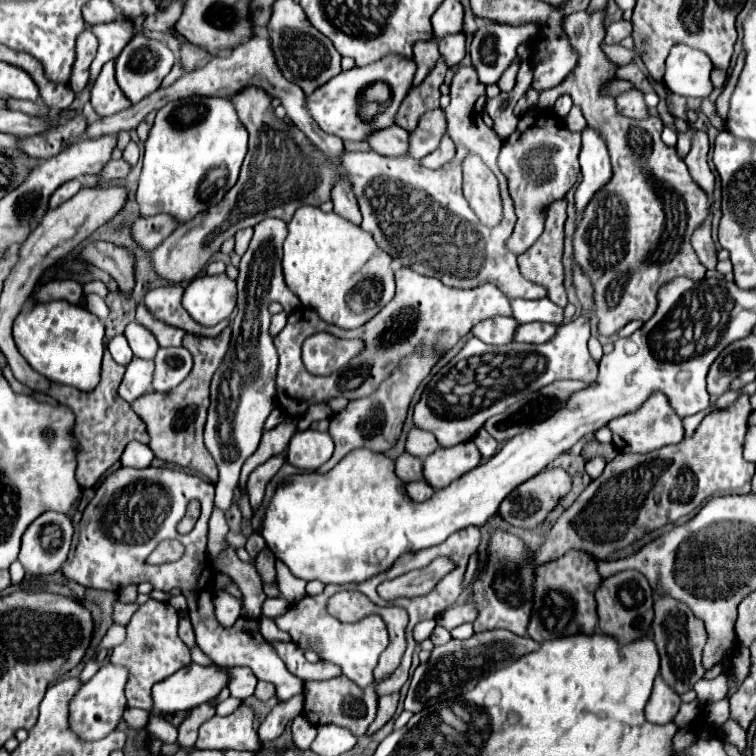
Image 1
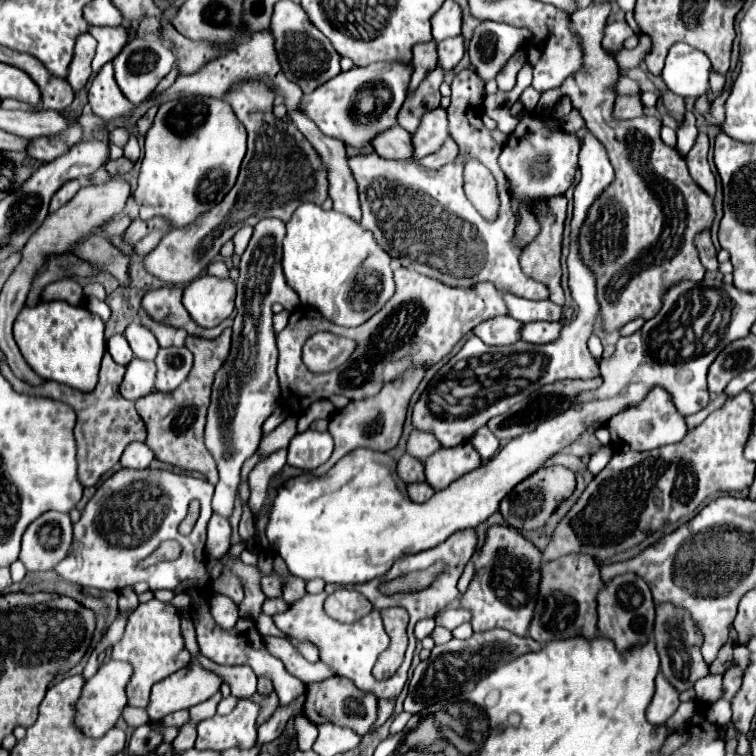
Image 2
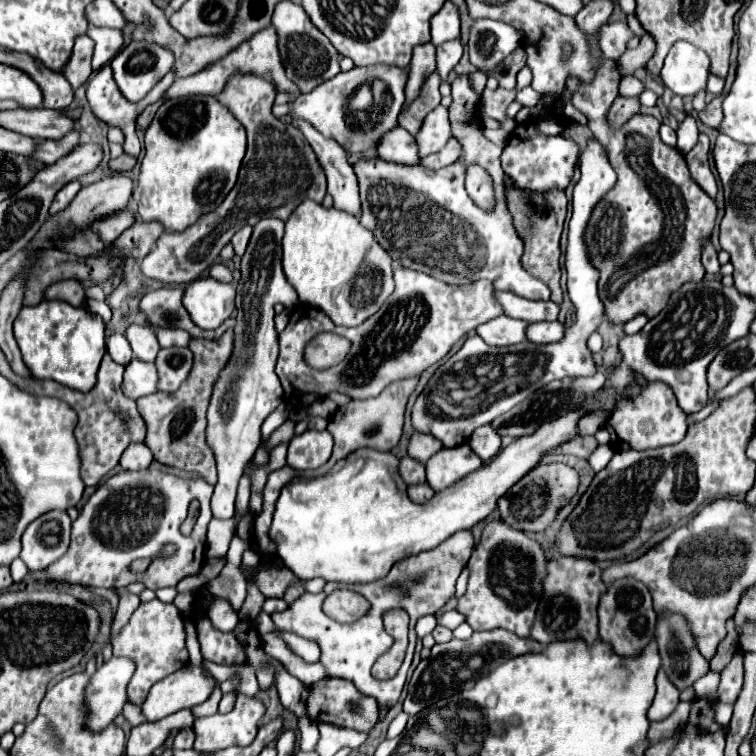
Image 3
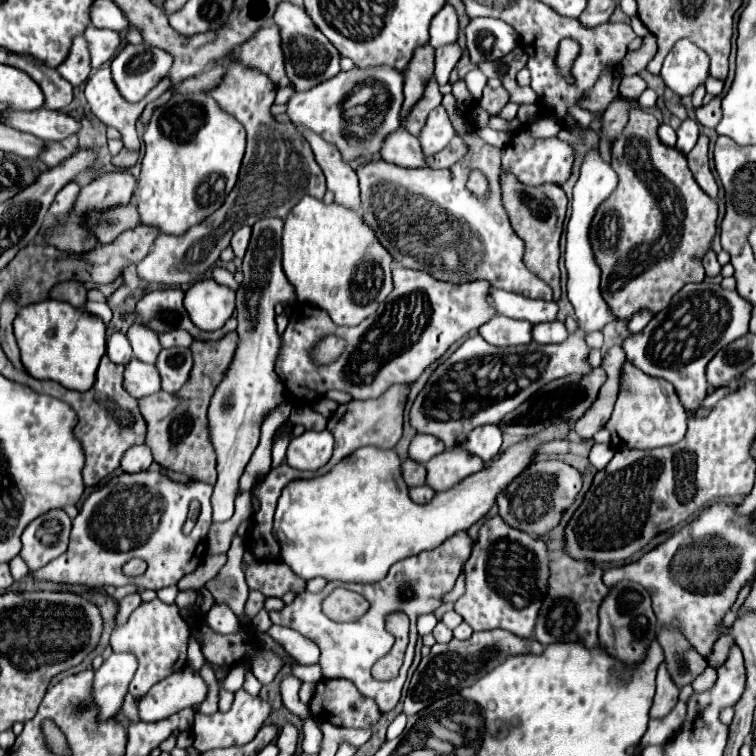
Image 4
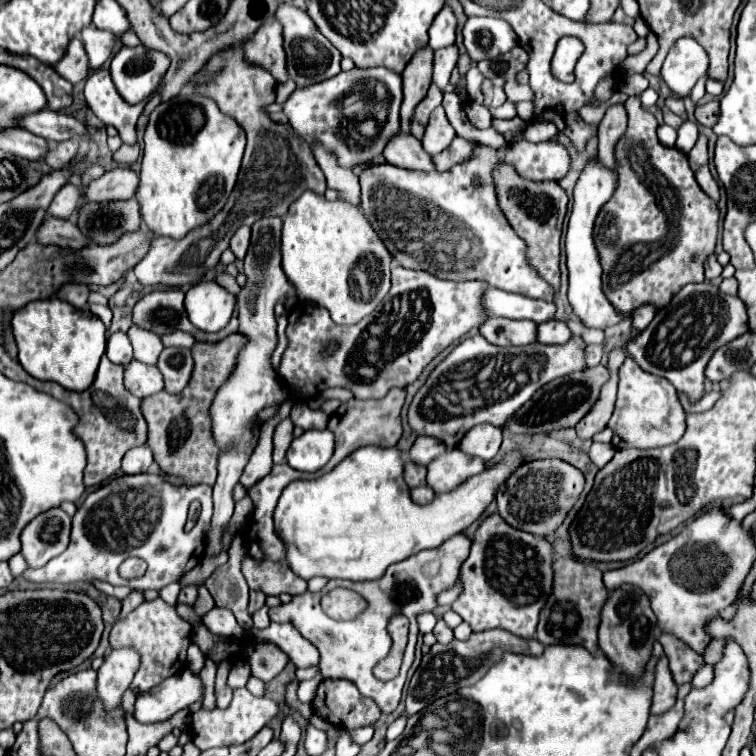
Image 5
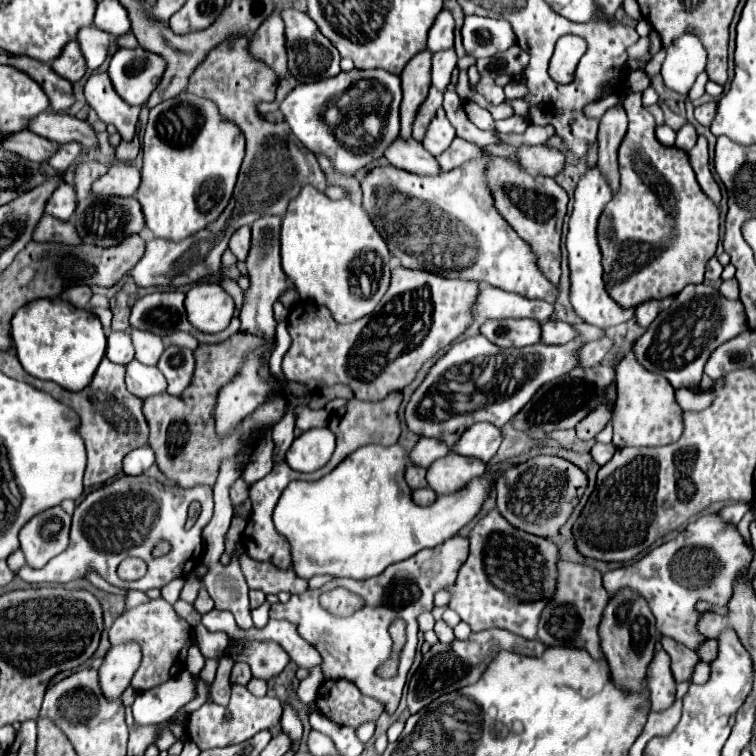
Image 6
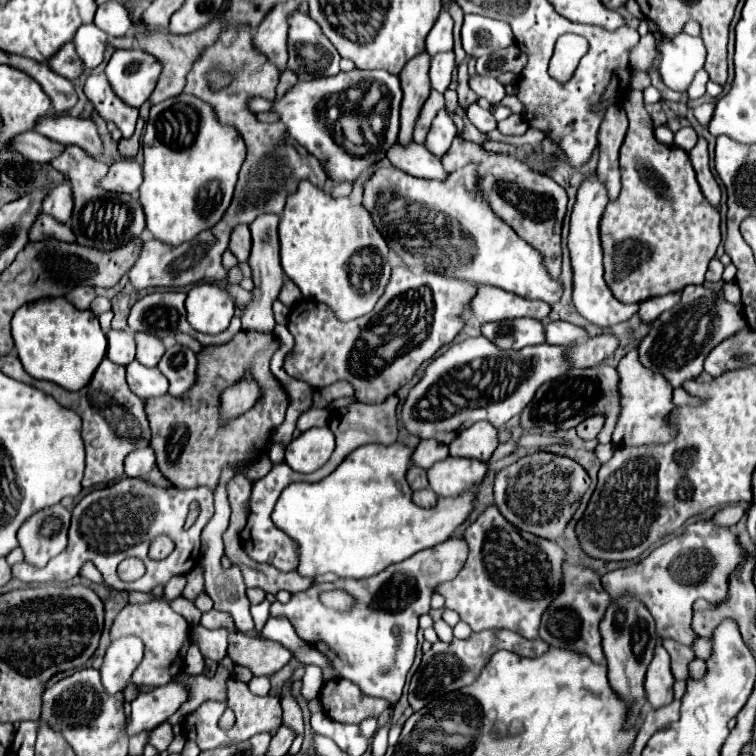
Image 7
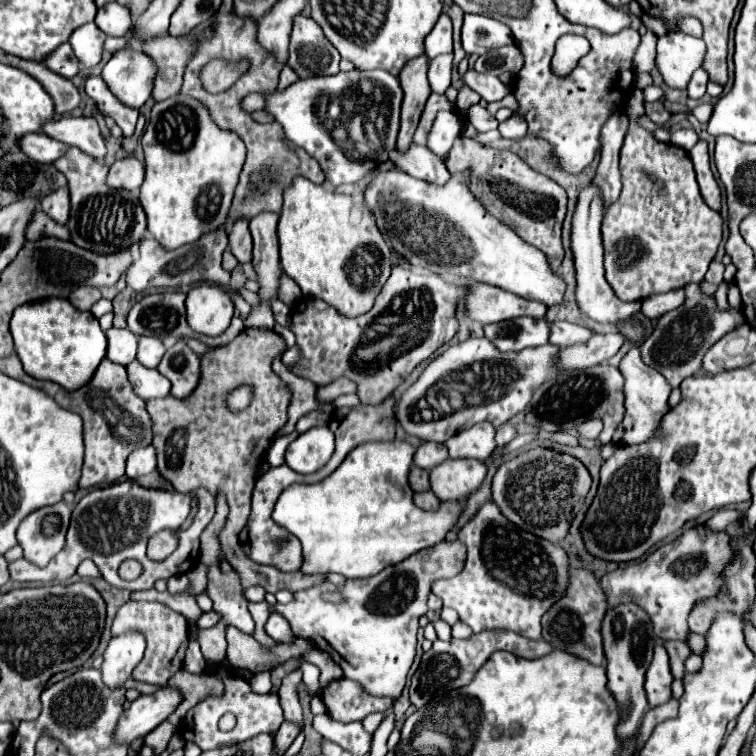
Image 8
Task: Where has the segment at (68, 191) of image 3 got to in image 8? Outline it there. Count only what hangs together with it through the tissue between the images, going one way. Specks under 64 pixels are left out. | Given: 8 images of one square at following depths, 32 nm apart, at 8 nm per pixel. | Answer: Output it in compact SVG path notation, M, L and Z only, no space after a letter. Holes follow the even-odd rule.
M60 188L60 192L48 194L46 198L42 198L40 206L42 206L42 210L44 210L56 224L64 226L66 220L68 220L68 210L70 210L68 190L66 190L66 188Z

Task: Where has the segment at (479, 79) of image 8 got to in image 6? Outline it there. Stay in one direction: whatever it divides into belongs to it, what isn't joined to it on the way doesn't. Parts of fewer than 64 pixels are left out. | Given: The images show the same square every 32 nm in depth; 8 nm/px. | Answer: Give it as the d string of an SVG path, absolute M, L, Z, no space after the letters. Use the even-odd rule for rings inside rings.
M482 76L476 84L476 92L482 94L490 104L502 104L504 102L504 88L498 86L492 78Z

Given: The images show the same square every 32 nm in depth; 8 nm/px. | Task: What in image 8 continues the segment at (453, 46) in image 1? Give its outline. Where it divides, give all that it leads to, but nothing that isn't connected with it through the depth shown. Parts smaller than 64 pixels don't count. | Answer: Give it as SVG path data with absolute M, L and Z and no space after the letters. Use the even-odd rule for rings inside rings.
M452 54L450 56L438 56L430 62L428 68L428 82L432 92L444 94L450 88L450 72L452 72Z

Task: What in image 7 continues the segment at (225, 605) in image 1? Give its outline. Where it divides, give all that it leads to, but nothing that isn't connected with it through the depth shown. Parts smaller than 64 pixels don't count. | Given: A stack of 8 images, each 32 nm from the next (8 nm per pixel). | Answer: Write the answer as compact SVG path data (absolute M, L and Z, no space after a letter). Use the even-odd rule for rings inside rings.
M210 610L210 612L202 614L200 622L202 622L202 626L204 626L204 628L220 628L220 626L228 624L228 616L226 616L224 612L216 612L216 610Z

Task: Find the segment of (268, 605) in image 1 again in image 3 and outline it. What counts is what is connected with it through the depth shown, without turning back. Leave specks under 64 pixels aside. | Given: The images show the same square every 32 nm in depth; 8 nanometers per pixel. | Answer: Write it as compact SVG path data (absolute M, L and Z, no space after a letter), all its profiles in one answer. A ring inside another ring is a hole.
M267 598L263 604L263 611L272 614L282 612L288 607L288 604L282 598Z

